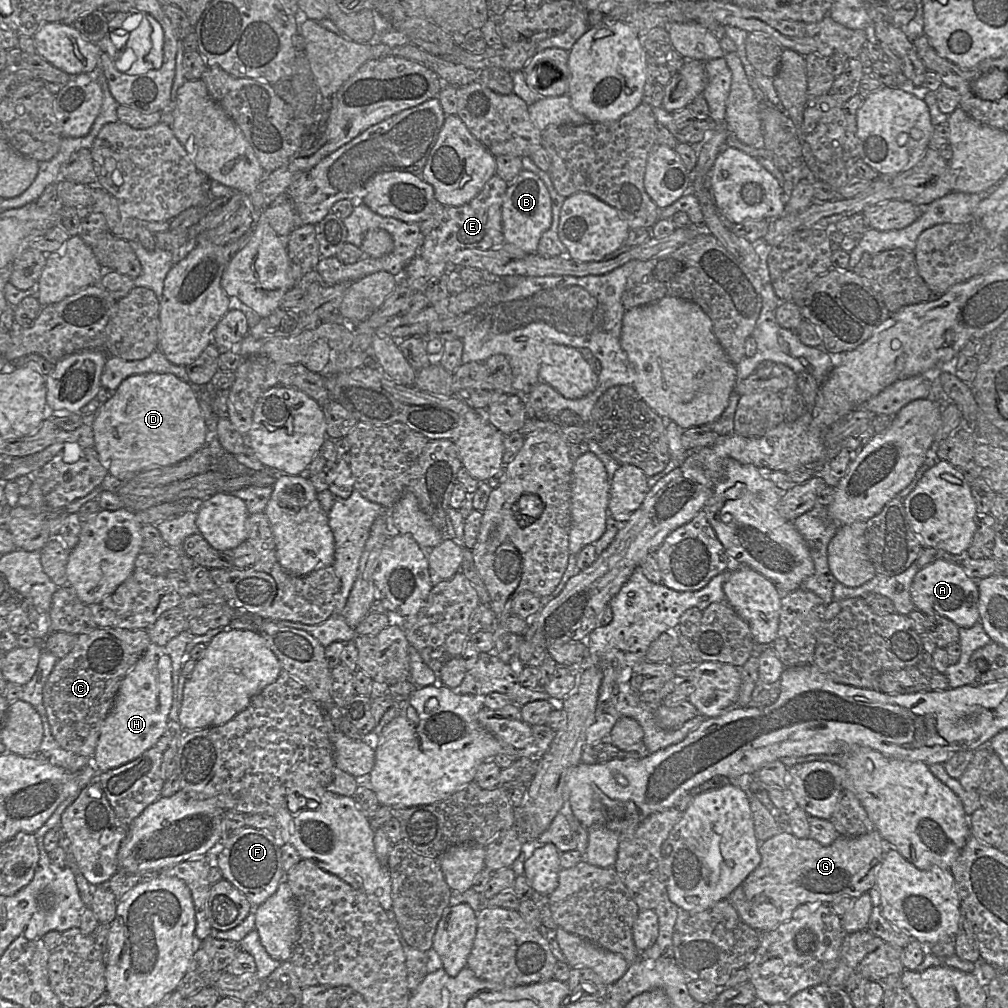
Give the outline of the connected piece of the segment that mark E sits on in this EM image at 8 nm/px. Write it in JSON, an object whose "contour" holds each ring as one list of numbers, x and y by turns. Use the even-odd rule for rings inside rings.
{"contour":[[495,174,470,202,462,206,445,206,441,223,425,236,417,255,398,277,399,282,406,283,414,292,424,293,428,286,448,272,450,258,456,251,497,249,506,243,502,228,502,204,508,185]]}

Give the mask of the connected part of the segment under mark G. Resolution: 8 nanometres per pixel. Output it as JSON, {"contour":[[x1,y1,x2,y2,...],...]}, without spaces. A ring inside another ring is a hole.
{"contour":[[875,829,861,836,839,836,829,846,823,846,812,838,798,838,791,831,781,831,760,842,759,853,759,866,728,896,740,919,759,932,770,931,788,921,801,905,828,905,845,896,856,899,868,894,875,887,883,857,882,837]]}

